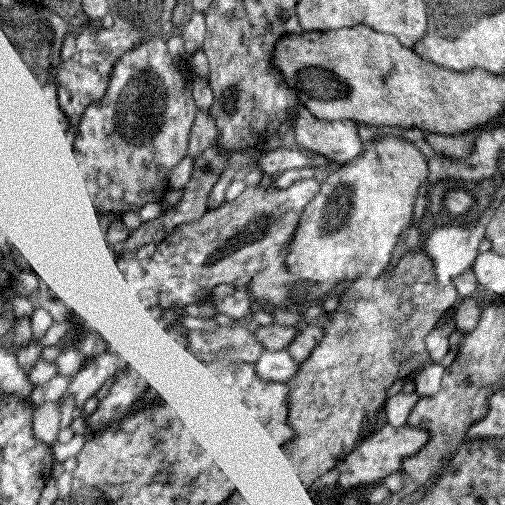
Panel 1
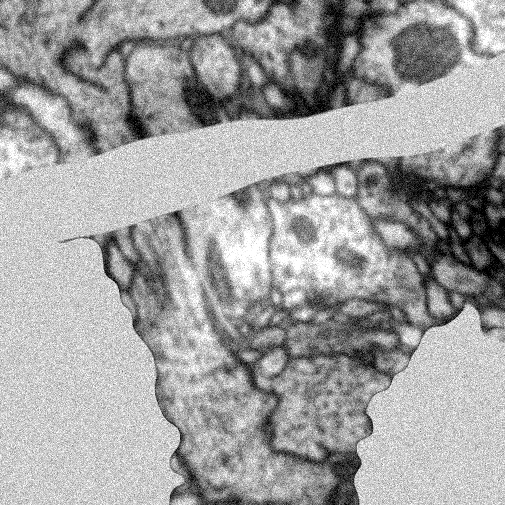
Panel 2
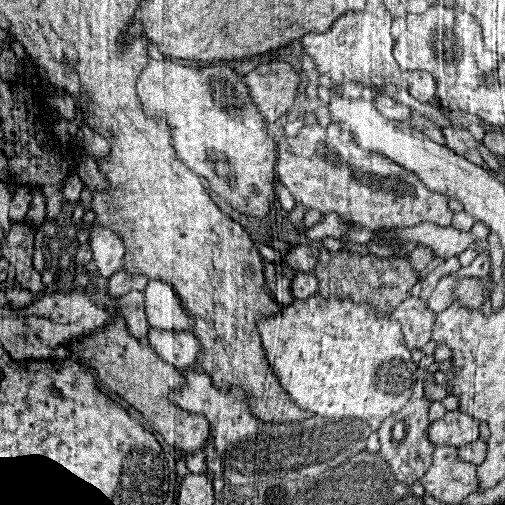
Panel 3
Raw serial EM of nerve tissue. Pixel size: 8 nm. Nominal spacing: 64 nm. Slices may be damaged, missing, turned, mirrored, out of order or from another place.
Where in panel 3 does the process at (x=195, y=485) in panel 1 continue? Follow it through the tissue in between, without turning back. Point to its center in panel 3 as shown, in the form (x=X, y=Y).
(x=338, y=362)

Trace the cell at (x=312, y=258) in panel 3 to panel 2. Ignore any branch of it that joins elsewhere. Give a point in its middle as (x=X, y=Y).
(x=268, y=340)

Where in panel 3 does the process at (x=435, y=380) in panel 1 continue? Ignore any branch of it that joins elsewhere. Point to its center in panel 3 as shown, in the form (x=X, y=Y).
(x=131, y=305)

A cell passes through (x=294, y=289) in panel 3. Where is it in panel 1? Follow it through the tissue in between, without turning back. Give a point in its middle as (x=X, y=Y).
(x=277, y=367)

